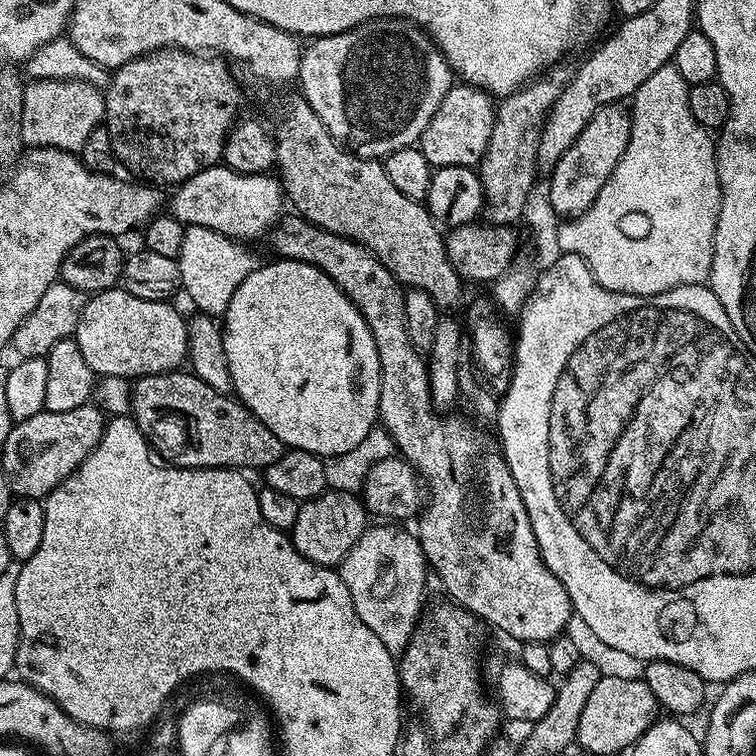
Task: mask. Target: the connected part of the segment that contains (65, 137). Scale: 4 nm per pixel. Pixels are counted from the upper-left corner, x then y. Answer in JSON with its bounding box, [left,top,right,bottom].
[21,78,103,153]

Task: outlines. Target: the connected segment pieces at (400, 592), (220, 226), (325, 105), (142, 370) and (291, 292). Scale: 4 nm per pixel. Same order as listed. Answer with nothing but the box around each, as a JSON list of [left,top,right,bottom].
[[338,522,430,658],[170,163,286,242],[299,20,454,158],[74,286,188,378],[222,258,380,458]]

